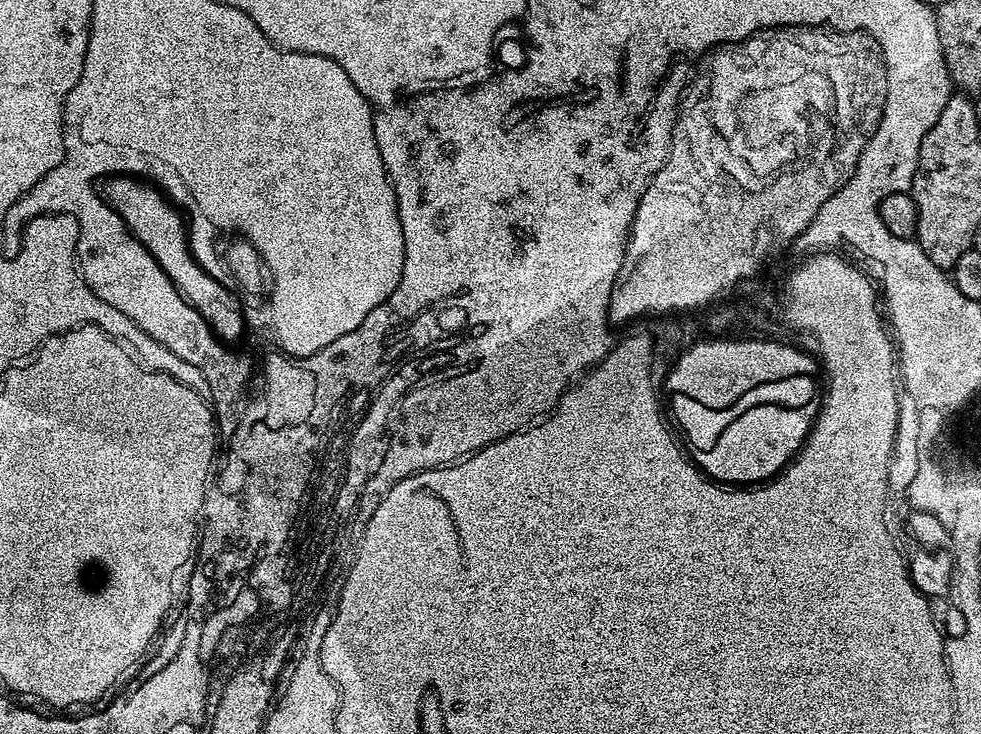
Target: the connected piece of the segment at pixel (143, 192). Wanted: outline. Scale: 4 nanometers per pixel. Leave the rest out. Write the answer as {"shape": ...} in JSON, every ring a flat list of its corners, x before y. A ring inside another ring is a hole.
{"shape":[[130,170,92,174,92,194,118,218,124,232,136,232,148,244,148,248,170,272,172,280,176,280,178,284,180,276,184,276,188,284,192,284,192,280,204,280,204,276,196,276,196,272,200,272,200,266,194,258,189,238,182,238,188,236,190,226,202,226,202,223,198,224,198,220,194,218,194,210,188,202,190,194,186,194,184,204,158,178]]}

